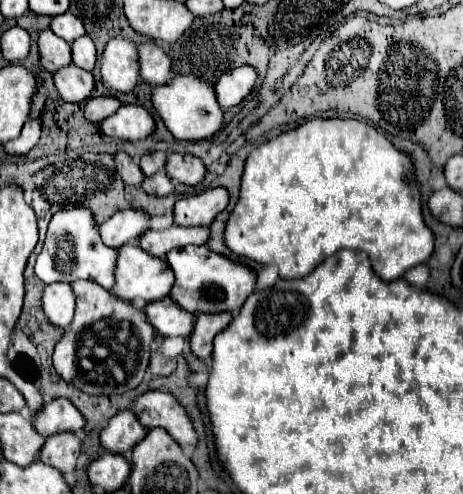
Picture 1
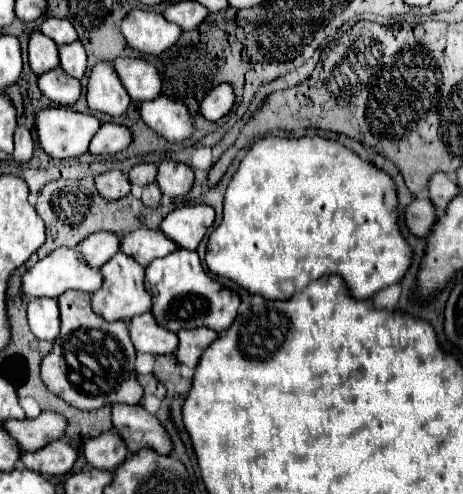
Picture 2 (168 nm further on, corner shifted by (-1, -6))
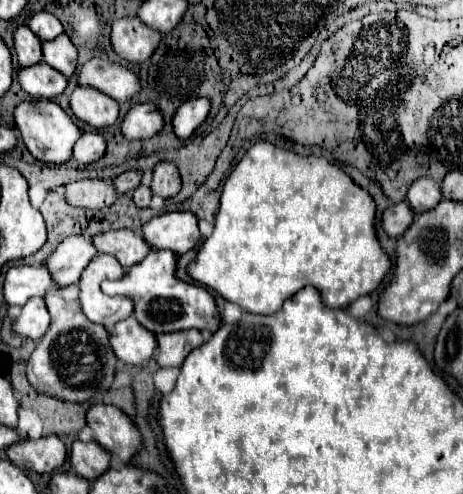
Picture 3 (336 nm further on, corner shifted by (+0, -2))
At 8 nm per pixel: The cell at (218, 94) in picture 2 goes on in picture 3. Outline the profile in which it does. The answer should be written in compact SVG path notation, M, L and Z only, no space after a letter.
M196 98L184 102L172 116L172 130L178 138L190 138L194 130L206 120L210 110L210 100L206 98Z

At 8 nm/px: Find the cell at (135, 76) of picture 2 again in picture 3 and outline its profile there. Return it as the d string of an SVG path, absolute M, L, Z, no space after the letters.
M92 58L84 62L78 72L78 84L104 92L118 104L130 100L140 90L138 78L128 68L106 62L104 58Z

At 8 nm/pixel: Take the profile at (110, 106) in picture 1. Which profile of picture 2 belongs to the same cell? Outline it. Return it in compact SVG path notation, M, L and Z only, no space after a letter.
M63 106L41 110L35 124L39 142L51 158L73 158L83 154L93 134L101 128L101 122L93 114L75 112Z

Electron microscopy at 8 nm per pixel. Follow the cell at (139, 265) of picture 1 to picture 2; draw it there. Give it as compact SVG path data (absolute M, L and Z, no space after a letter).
M117 252L107 264L101 266L101 274L105 276L105 284L93 292L93 308L97 314L105 316L105 320L113 322L113 320L131 320L137 314L145 314L151 312L153 308L153 298L145 288L145 268L141 264L137 264L137 260L133 260L131 256Z

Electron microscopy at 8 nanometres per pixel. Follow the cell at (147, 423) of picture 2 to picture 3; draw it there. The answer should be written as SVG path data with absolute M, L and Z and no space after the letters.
M92 404L86 412L86 424L94 432L94 442L124 464L128 464L142 446L138 428L116 406Z

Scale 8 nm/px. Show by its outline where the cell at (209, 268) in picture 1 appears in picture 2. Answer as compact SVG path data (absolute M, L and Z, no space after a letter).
M177 248L173 254L153 260L153 264L145 268L145 286L153 296L153 316L171 332L179 332L183 326L207 326L221 332L231 326L241 304L241 296L237 292L227 292L229 298L223 294L225 288L209 276L199 254L187 248Z

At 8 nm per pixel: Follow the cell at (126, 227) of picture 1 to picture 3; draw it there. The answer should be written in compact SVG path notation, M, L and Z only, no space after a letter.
M70 236L66 238L44 262L50 276L54 278L54 284L58 288L70 286L80 280L80 272L88 266L88 262L96 256L96 248L92 248L92 242L82 236Z

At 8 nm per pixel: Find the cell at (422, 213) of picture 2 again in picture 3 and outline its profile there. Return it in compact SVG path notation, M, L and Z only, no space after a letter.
M400 202L384 210L382 228L390 238L400 238L412 220L414 220L414 212L408 208L406 202Z

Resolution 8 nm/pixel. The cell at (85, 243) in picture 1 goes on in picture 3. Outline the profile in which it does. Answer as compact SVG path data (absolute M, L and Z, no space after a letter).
M12 266L4 276L4 302L24 306L28 298L44 296L52 288L52 276L44 266Z

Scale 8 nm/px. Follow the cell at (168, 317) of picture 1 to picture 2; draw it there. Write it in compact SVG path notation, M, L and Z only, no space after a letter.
M151 312L131 318L131 340L137 348L137 352L149 352L149 354L169 354L175 352L173 346L179 344L177 334L169 332L161 324L157 324L155 316Z

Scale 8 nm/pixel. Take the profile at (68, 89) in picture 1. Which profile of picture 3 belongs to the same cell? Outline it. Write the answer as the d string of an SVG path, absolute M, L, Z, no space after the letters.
M38 62L34 66L20 68L18 82L20 88L32 98L54 98L64 92L68 78L60 76L54 68L48 68L48 64Z

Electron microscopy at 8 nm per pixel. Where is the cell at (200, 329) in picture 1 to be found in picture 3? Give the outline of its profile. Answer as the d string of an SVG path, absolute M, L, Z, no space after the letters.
M184 330L184 332L170 332L164 336L156 336L158 348L154 354L154 360L160 368L166 366L180 366L184 358L198 348L204 340L198 330Z

